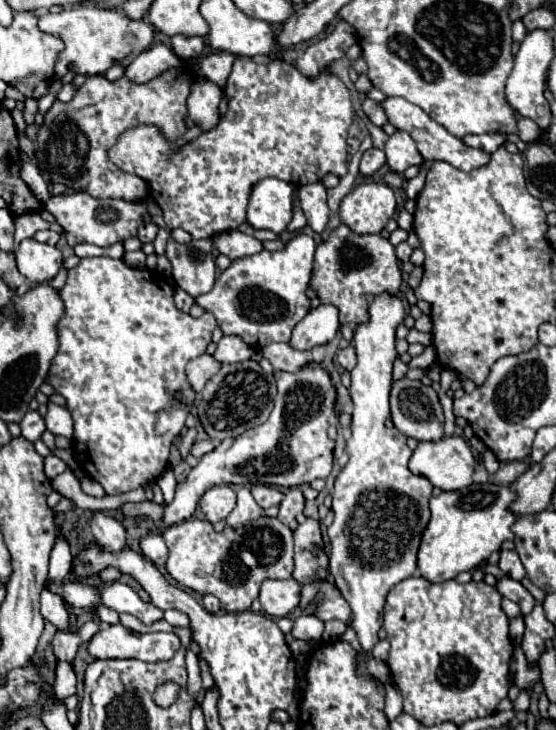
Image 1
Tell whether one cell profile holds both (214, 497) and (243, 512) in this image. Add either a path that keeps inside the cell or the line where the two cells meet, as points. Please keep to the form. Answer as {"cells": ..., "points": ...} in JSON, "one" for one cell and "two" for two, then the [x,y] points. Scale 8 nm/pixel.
{"cells":"two","points":[[226,521],[227,516],[229,516],[229,514],[233,511],[233,508],[237,505],[237,488]]}

